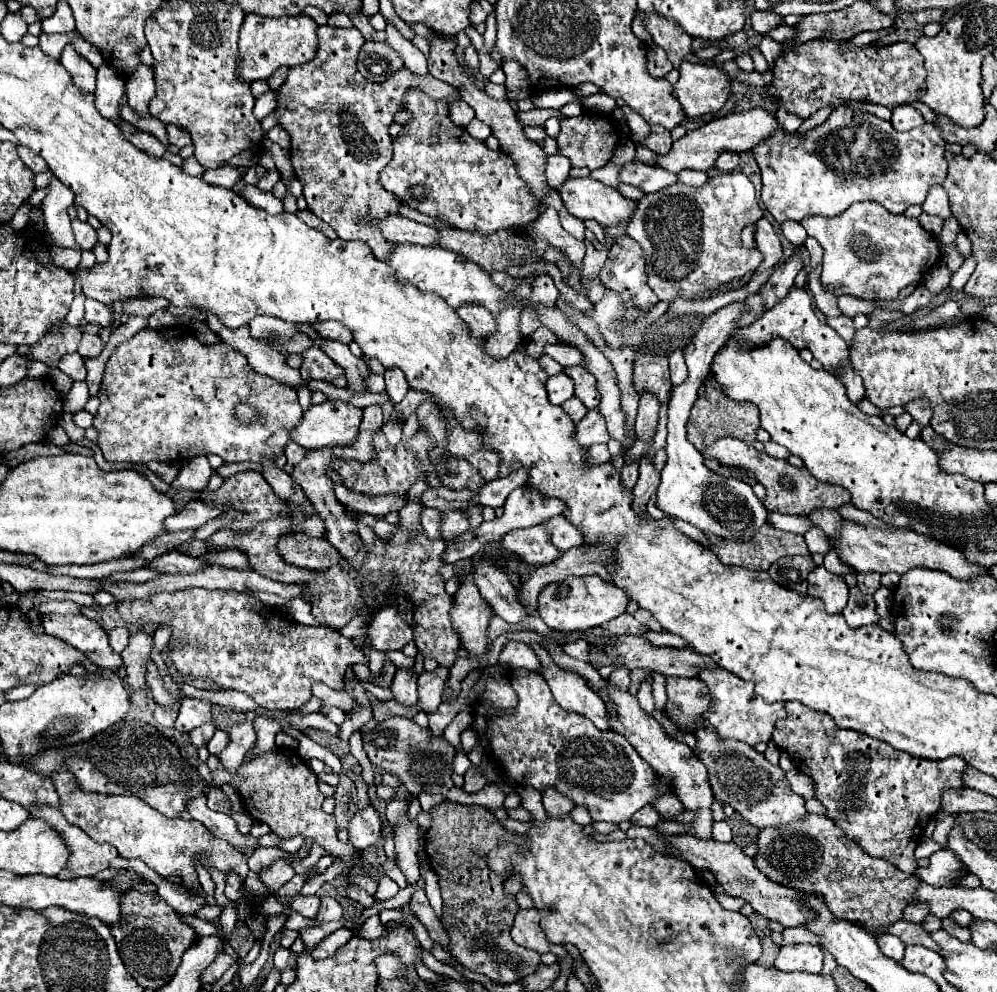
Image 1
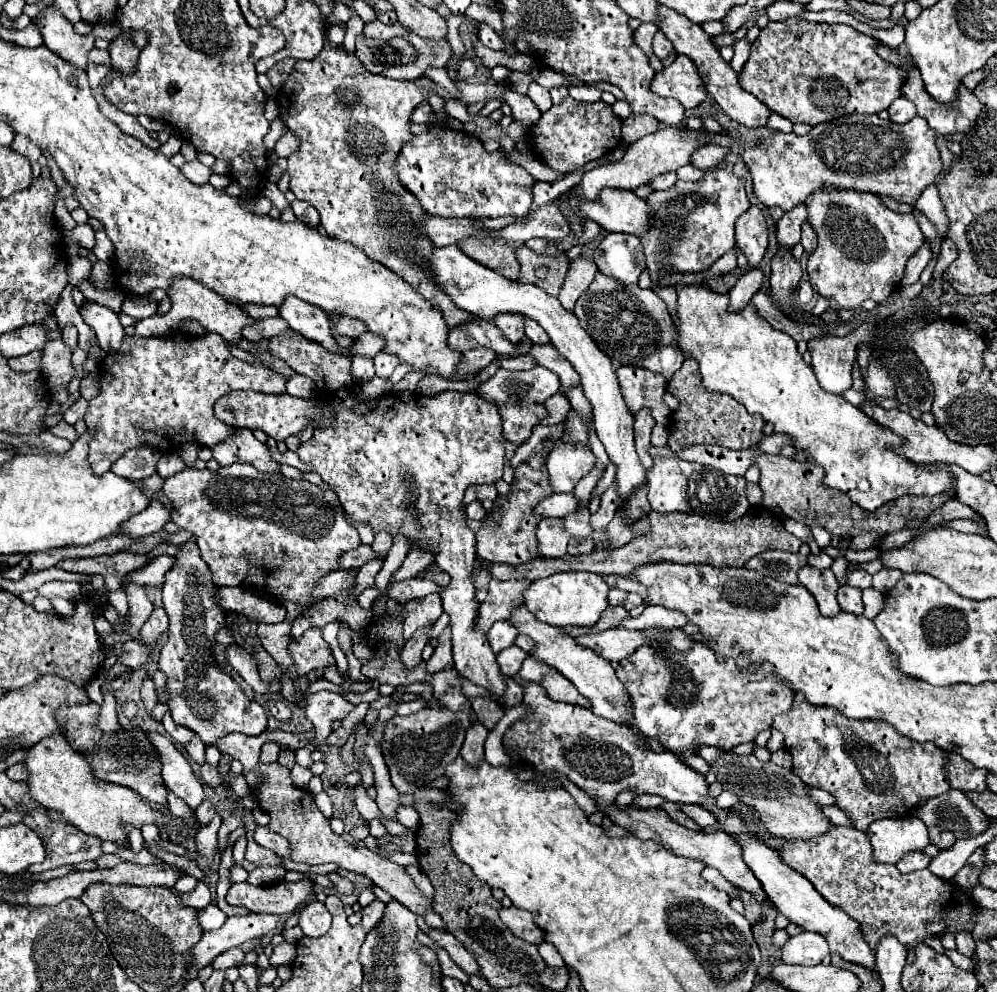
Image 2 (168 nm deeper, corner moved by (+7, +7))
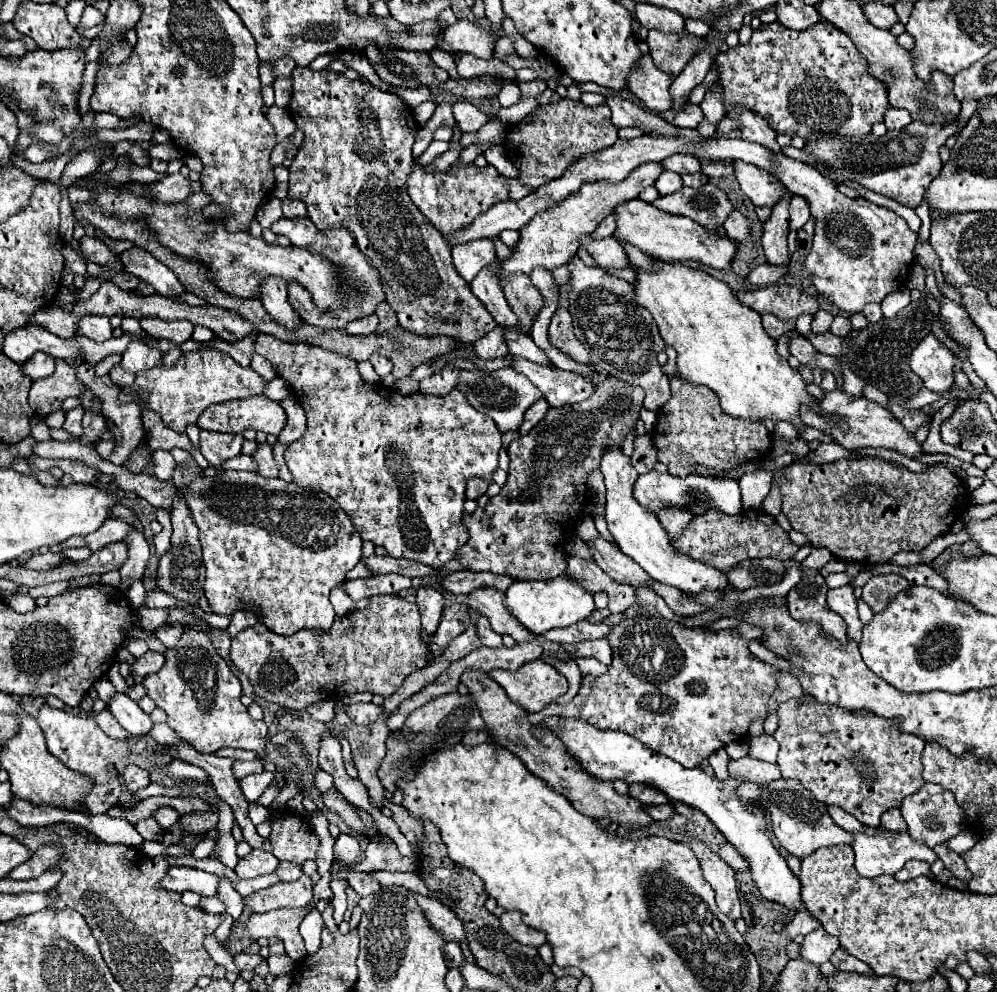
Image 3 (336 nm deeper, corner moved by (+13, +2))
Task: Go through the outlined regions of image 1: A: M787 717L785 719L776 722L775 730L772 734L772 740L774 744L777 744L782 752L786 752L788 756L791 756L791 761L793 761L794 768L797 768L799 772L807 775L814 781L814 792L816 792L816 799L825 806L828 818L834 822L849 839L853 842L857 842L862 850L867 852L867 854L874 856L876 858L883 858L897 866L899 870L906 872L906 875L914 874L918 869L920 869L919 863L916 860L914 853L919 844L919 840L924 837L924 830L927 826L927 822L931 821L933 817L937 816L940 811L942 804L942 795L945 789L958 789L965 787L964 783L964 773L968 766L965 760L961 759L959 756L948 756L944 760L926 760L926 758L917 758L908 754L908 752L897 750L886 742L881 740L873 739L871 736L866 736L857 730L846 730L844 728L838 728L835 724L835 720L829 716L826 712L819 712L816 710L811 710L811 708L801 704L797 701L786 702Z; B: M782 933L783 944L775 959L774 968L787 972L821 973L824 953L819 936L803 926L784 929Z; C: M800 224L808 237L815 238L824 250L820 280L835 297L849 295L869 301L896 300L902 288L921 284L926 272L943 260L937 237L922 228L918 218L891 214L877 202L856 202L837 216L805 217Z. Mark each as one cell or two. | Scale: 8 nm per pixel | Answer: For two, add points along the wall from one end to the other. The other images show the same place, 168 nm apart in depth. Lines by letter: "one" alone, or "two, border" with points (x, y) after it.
A: one
B: two, border (782, 945), (797, 942), (810, 942), (819, 945)
C: one

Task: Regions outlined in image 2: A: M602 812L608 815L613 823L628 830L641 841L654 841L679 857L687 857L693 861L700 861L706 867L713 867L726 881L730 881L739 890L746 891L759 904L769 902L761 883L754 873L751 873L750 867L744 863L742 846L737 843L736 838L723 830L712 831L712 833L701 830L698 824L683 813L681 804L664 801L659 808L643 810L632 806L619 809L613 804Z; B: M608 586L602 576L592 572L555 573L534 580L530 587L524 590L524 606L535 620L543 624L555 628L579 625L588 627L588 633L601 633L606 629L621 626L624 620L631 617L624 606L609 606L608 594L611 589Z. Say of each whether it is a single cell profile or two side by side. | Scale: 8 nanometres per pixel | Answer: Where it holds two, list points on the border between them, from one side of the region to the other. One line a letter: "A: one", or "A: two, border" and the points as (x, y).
A: two, border (659, 808), (680, 824), (694, 830), (700, 830)
B: two, border (609, 606), (599, 617), (588, 627)

